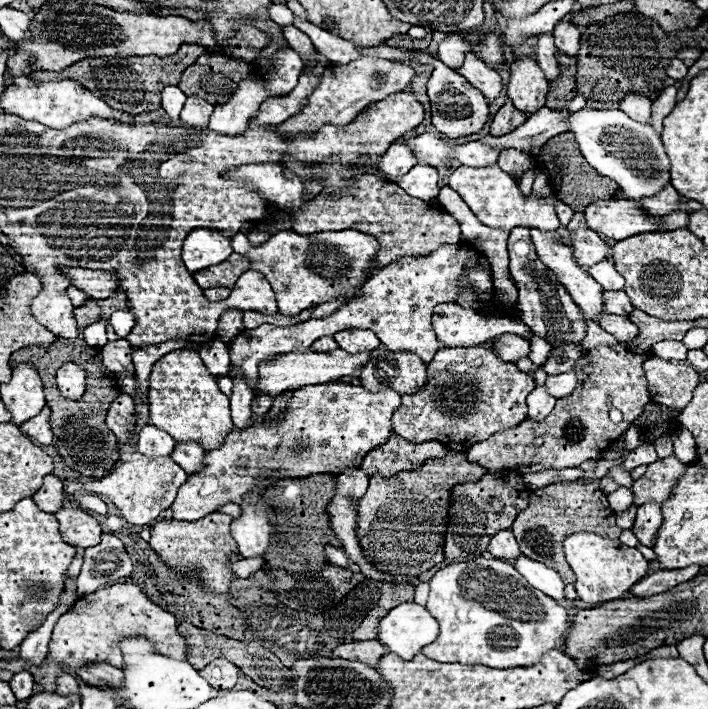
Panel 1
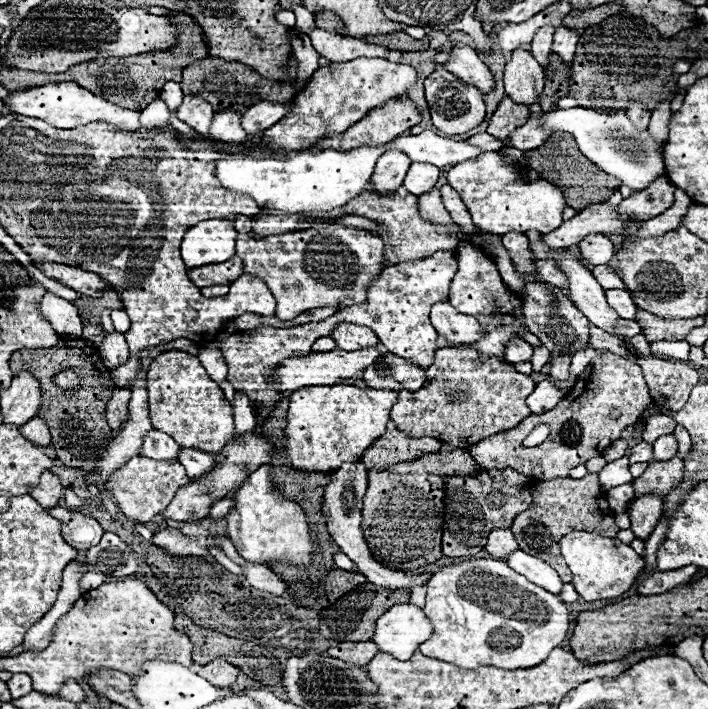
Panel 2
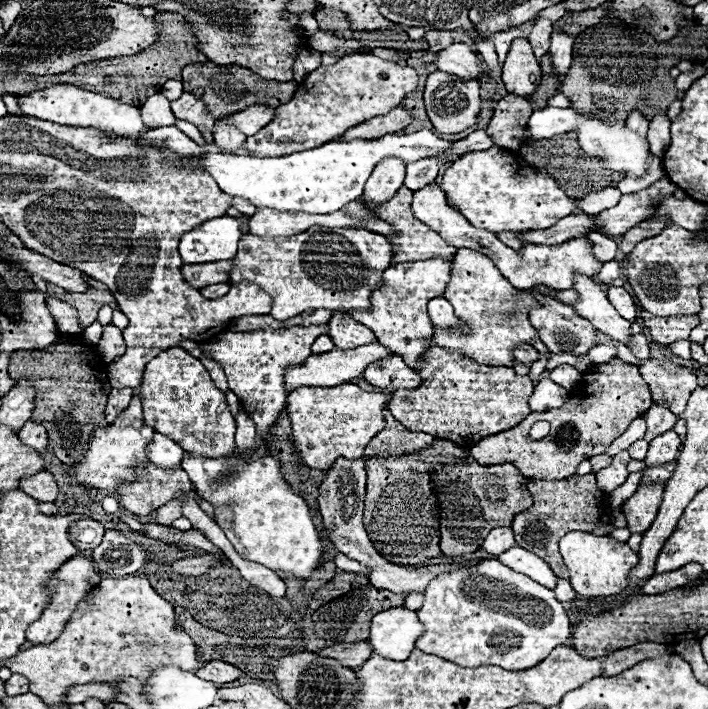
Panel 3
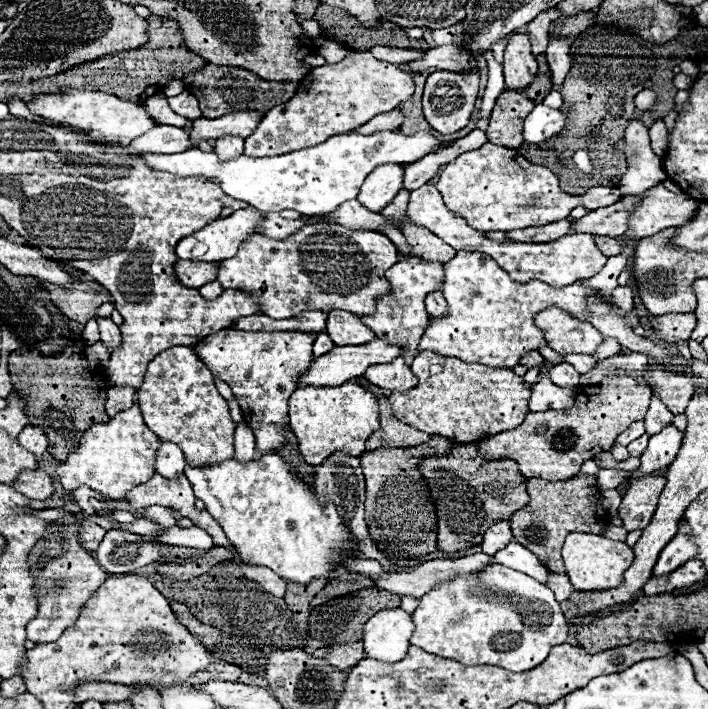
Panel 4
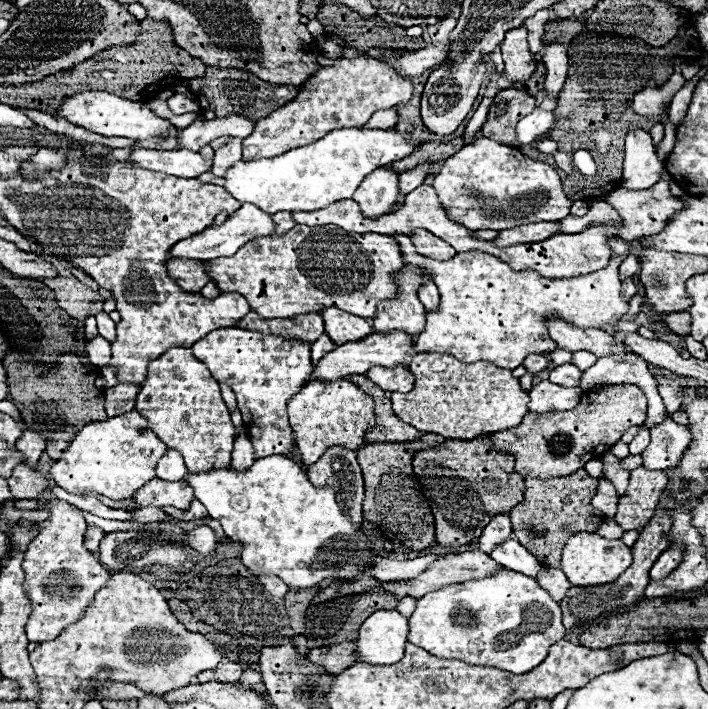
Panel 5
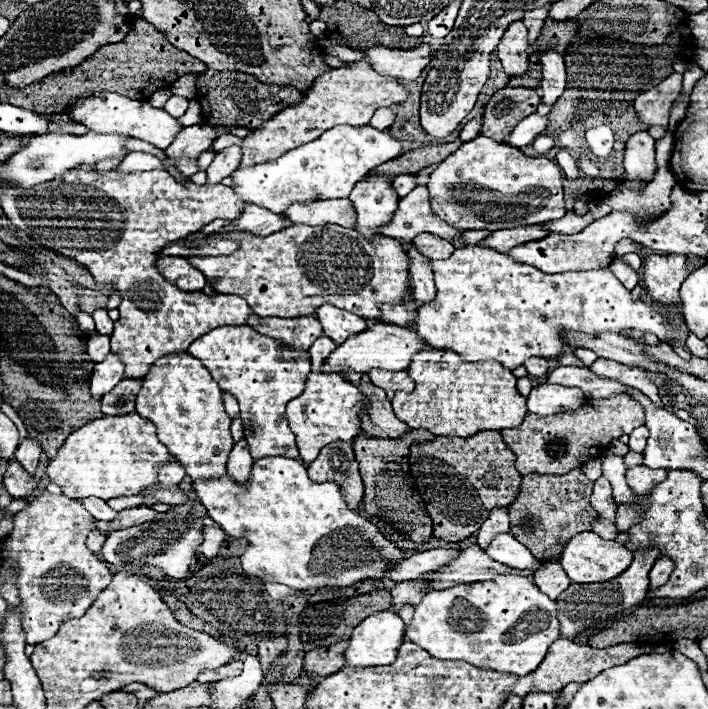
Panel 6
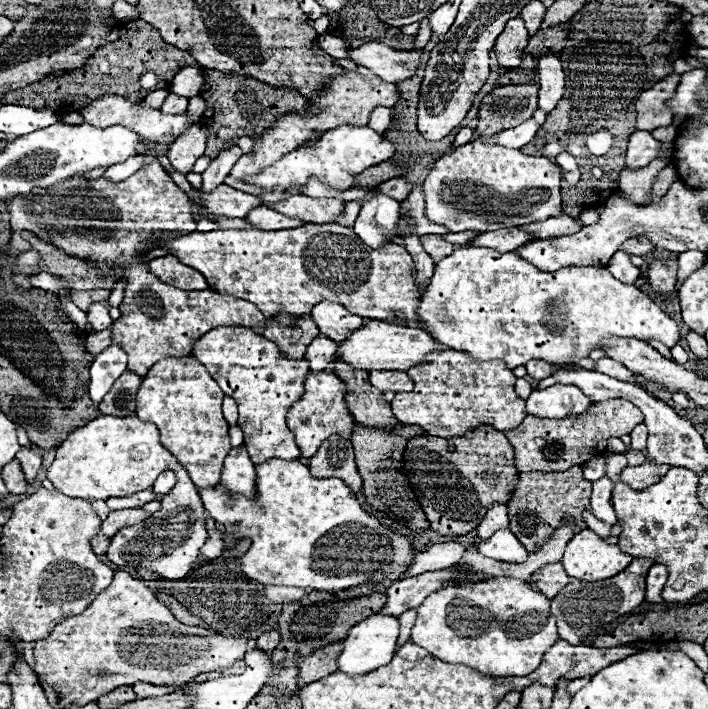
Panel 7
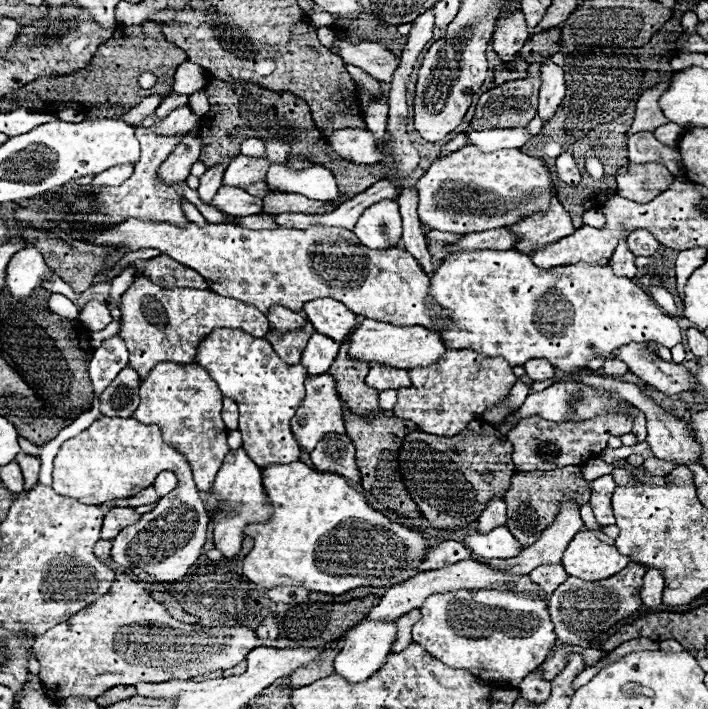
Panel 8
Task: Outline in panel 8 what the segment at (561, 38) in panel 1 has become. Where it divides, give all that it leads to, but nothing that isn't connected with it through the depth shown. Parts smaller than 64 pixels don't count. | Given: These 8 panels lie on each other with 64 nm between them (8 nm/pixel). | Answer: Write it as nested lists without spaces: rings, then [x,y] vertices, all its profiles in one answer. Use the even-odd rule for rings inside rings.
[[[546,60],[540,68],[540,76],[542,76],[542,88],[540,88],[538,116],[542,118],[542,122],[548,122],[564,98],[564,72],[552,60]]]

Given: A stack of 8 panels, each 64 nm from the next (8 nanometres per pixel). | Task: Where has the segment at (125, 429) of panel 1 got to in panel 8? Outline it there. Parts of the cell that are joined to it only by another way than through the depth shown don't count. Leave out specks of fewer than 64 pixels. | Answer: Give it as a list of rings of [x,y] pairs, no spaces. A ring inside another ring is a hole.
[[[130,366],[122,368],[118,376],[100,394],[100,412],[104,416],[132,416],[138,406],[140,378]]]

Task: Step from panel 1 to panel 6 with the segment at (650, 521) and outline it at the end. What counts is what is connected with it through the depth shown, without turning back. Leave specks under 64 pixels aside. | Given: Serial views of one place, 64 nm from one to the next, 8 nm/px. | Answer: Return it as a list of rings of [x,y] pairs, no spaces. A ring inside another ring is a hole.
[[[636,466],[636,468],[626,470],[626,480],[634,494],[648,494],[648,490],[652,490],[652,486],[658,486],[666,478],[666,474],[668,470],[660,472],[648,466]],[[636,506],[618,508],[618,516],[615,519],[618,532],[626,532],[628,526],[632,526],[632,522],[636,522],[636,520],[640,520],[640,508],[636,508]]]

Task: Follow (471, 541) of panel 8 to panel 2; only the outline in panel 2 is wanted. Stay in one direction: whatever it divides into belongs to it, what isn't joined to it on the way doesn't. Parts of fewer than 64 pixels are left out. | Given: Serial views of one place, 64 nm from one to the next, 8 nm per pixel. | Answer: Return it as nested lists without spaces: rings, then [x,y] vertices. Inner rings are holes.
[[[514,550],[504,560],[512,570],[516,570],[518,574],[524,574],[532,584],[536,584],[544,590],[550,590],[552,594],[560,592],[562,580],[558,578],[556,570],[550,564],[546,564],[544,560],[534,558],[530,554],[526,554],[524,550]]]

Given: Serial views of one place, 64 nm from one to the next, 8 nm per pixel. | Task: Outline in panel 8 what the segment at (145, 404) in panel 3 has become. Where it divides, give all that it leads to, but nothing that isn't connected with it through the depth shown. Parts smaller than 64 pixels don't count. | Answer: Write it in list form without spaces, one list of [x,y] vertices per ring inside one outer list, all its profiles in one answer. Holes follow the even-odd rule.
[[[162,362],[140,384],[140,406],[132,416],[144,424],[160,426],[164,440],[172,442],[172,446],[176,446],[176,450],[182,450],[182,454],[188,458],[198,490],[208,492],[216,478],[216,472],[222,466],[224,456],[228,454],[228,430],[220,418],[220,412],[222,394],[216,382],[212,382],[212,378],[208,378],[208,374],[204,374],[196,362],[194,366],[176,366],[174,362]]]

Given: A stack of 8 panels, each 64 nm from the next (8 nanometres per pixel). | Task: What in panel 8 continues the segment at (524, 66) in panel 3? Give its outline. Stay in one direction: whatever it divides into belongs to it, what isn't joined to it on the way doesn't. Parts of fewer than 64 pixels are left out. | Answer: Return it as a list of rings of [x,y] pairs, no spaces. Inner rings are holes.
[[[514,10],[504,18],[496,20],[496,30],[492,34],[492,44],[502,62],[510,62],[518,56],[520,46],[528,40],[528,26],[522,10]]]

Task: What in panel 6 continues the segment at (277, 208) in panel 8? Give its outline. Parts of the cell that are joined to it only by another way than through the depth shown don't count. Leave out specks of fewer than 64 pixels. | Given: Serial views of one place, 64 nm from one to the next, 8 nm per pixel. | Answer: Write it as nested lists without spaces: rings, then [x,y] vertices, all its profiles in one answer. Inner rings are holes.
[[[334,198],[326,202],[294,202],[284,210],[284,216],[294,224],[324,226],[338,224],[356,228],[356,210],[348,198]]]

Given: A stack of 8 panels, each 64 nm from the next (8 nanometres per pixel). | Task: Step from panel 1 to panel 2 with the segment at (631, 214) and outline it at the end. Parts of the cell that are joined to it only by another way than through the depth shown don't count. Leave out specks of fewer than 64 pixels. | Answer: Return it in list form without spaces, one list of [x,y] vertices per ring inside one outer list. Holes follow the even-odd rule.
[[[594,204],[584,210],[580,210],[574,218],[564,220],[556,230],[542,234],[542,242],[548,244],[550,248],[560,248],[560,246],[572,246],[578,244],[584,236],[592,232],[600,232],[604,236],[630,236],[638,230],[640,224],[628,226],[620,222],[616,208],[608,208],[604,204]]]

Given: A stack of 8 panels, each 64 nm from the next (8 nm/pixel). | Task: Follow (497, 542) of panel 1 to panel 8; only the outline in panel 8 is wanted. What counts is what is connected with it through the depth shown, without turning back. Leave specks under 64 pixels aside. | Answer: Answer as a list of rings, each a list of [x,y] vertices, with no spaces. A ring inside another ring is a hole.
[[[492,498],[478,518],[478,530],[488,532],[492,526],[502,526],[506,522],[506,504],[502,498]]]

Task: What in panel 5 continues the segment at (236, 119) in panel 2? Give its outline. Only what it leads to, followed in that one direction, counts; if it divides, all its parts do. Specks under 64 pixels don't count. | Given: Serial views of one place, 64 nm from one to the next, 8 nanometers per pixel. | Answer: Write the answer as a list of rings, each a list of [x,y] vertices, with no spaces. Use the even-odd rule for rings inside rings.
[[[232,138],[226,146],[222,146],[220,150],[216,150],[216,156],[214,156],[214,162],[212,162],[212,168],[210,168],[210,174],[216,176],[216,178],[222,178],[226,174],[226,170],[242,160],[242,140],[240,138]]]

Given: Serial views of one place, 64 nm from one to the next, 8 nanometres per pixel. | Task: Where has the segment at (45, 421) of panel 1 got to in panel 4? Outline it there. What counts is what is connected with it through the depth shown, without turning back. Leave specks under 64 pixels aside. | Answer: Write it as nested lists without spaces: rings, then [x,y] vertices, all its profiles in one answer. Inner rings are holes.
[[[30,424],[18,434],[18,442],[20,442],[20,446],[24,446],[26,450],[30,450],[36,458],[40,458],[40,456],[46,452],[46,446],[48,446],[46,434],[44,434],[40,428],[30,426]]]

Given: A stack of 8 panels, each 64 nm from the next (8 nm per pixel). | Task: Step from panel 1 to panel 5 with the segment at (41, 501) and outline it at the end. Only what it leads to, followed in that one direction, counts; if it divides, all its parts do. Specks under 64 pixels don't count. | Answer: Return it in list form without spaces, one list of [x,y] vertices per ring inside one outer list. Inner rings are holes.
[[[18,464],[8,478],[8,488],[16,500],[36,500],[48,488],[48,480],[42,474],[28,470],[28,466]]]

